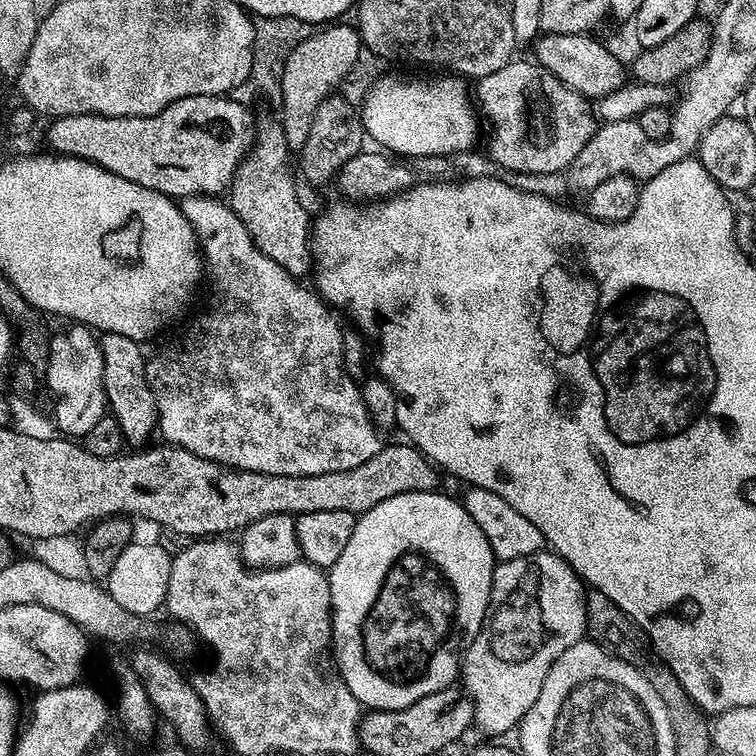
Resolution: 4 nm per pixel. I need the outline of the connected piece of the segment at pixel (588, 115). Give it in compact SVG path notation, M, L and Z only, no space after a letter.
M513 58L494 74L477 79L474 100L479 115L486 121L488 156L498 167L508 172L521 172L524 176L552 176L555 172L563 173L574 162L574 158L578 158L582 146L586 146L596 132L598 117L585 97L570 90L541 64L528 60Z

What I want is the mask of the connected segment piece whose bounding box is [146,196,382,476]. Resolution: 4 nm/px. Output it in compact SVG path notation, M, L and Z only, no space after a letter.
M186 196L179 201L186 222L196 235L200 244L200 255L204 257L206 280L212 283L212 305L177 338L168 344L157 356L147 357L146 378L152 392L156 395L156 405L160 415L159 435L164 435L169 445L185 448L198 454L203 460L213 460L225 468L234 468L238 472L257 472L258 474L290 474L305 476L306 474L334 474L338 470L354 470L354 466L362 466L362 462L374 458L382 447L381 429L370 418L366 410L366 402L361 385L355 379L346 379L344 375L344 328L339 324L337 313L320 299L311 287L303 288L297 277L291 276L274 258L266 258L262 250L250 238L250 230L234 214L231 203L220 201L216 196Z

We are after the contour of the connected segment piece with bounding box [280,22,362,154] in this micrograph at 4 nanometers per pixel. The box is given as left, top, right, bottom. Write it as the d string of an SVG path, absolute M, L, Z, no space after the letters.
M336 22L313 31L312 36L304 42L299 42L287 56L280 79L280 123L289 153L298 154L306 144L318 106L337 89L334 87L351 72L360 52L362 53L359 31L351 23L344 23Z

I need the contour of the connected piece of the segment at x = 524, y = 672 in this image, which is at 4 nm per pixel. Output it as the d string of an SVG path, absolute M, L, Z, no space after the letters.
M551 550L497 563L488 613L460 665L459 679L462 684L464 680L463 691L472 701L477 729L489 732L492 738L503 737L500 735L513 731L538 702L552 663L585 639L585 595L585 585L575 570Z

